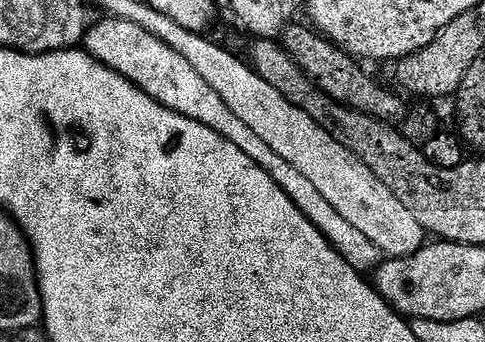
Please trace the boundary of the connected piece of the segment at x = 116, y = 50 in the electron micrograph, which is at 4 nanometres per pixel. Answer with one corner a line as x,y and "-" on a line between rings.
103,16
100,19
100,22
96,26
94,23
85,35
87,53
92,54
101,64
113,68
113,72
125,76
125,80
153,96
153,100
165,104
165,108
181,112
181,116
189,116
205,124
205,128
213,128
213,132
225,136
229,144
237,144
237,148
241,148
241,152
245,152
249,160
261,164
261,168
265,168
265,172
273,176
281,192
285,192
285,196
289,196
289,200
293,200
293,204
301,208
309,224
313,224
313,228
317,228
321,236
329,240
333,249
353,269
360,272
374,271
381,261
377,244
373,244
373,240
369,240
358,228
353,228
349,220
343,219
341,212
337,212
337,208
333,208
333,204
329,204
329,200
325,200
325,196
321,196
316,186
307,177
301,176
301,172
297,172
293,164
285,164
285,160
274,154
269,144
265,144
265,140
257,140
257,135
242,120
237,120
233,112
229,112
225,100
221,100
221,96
217,96
217,92
213,92
213,88
209,88
209,84
205,84
205,80
196,75
197,71
193,69
193,64
189,64
189,60
185,60
181,52
173,52
169,44
157,40
153,32
137,28
137,24
129,24
129,20
110,16

